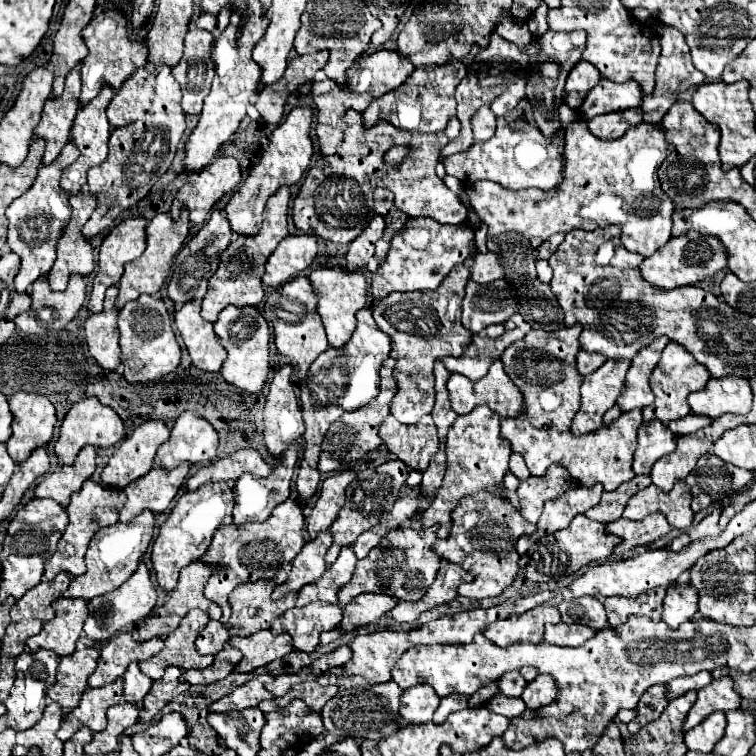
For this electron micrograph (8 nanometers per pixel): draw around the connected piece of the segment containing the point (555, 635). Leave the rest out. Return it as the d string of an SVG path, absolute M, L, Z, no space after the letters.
M558 623L558 625L546 625L544 641L548 641L550 645L560 645L560 647L580 647L594 633L596 633L594 629L586 629L586 625L582 623L576 623L576 625Z

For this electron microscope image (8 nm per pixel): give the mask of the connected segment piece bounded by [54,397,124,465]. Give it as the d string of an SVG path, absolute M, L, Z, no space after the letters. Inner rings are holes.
M88 397L88 399L82 399L82 401L74 403L74 407L64 417L62 427L60 427L60 437L54 443L54 451L56 451L56 457L58 457L58 461L62 465L72 465L76 455L80 453L80 449L84 445L112 447L112 445L116 445L122 439L122 435L124 435L122 419L110 407L102 405L96 397Z

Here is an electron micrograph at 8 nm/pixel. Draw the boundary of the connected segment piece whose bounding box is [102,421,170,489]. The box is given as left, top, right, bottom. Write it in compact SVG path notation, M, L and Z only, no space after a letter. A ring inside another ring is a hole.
M146 421L124 439L120 449L110 457L102 471L102 483L108 487L124 489L132 481L144 477L152 465L154 455L162 443L168 441L170 429L164 421Z

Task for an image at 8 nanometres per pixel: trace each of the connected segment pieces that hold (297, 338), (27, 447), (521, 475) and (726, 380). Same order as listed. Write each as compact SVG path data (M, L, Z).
M294 277L286 285L280 285L270 295L266 295L264 317L274 325L274 343L280 355L290 357L296 369L296 377L304 379L312 361L328 349L326 333L322 329L322 321L318 321L318 313L314 309L316 297L310 289L308 277Z
M14 393L10 397L10 413L12 413L12 437L6 443L6 449L16 465L24 463L30 453L38 447L46 447L52 439L56 413L54 405L42 397L32 393Z
M512 453L510 455L510 471L520 479L520 481L524 481L524 479L528 479L530 477L530 471L528 471L528 467L526 467L526 463L524 463L524 457L522 455L518 455L518 453Z
M712 377L704 389L690 393L688 403L696 415L712 419L724 413L748 413L752 405L752 389L744 377Z

